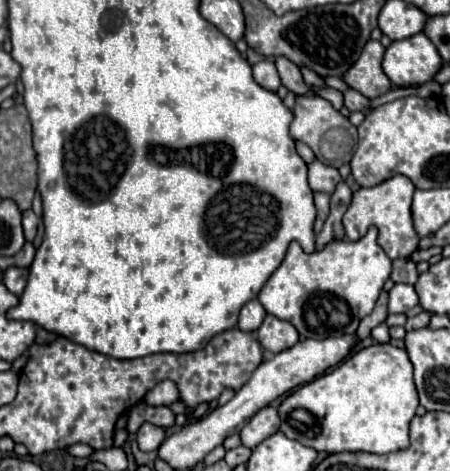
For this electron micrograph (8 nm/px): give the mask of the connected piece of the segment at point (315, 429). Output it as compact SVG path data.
M374 343L346 357L332 371L304 383L294 389L278 407L280 431L288 439L296 439L306 447L314 447L318 453L340 451L366 451L366 453L392 453L408 447L408 423L418 407L418 393L412 381L412 363L404 349Z

